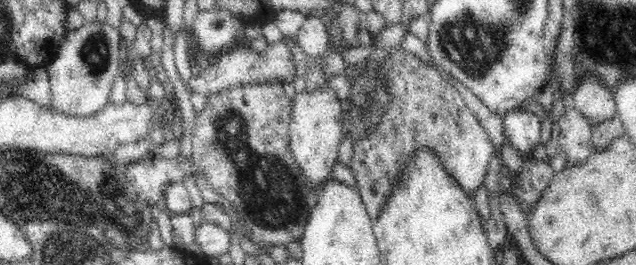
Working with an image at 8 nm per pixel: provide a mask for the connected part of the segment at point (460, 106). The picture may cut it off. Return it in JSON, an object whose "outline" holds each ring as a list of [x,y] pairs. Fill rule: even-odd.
{"outline":[[[398,46],[382,62],[384,70],[386,70],[386,77],[388,77],[392,104],[386,110],[380,128],[376,132],[370,132],[366,138],[362,138],[360,142],[354,144],[354,154],[352,154],[352,164],[350,164],[351,173],[354,174],[355,184],[357,184],[362,201],[368,209],[371,222],[374,223],[378,219],[383,205],[389,200],[388,194],[392,190],[392,184],[396,182],[398,172],[406,164],[408,156],[414,154],[421,147],[434,149],[434,152],[441,156],[444,168],[458,181],[460,188],[468,196],[473,196],[474,192],[478,190],[478,186],[484,182],[489,160],[494,152],[492,142],[478,118],[472,114],[457,88],[444,80],[436,68],[427,65],[414,53],[405,51]]]}

